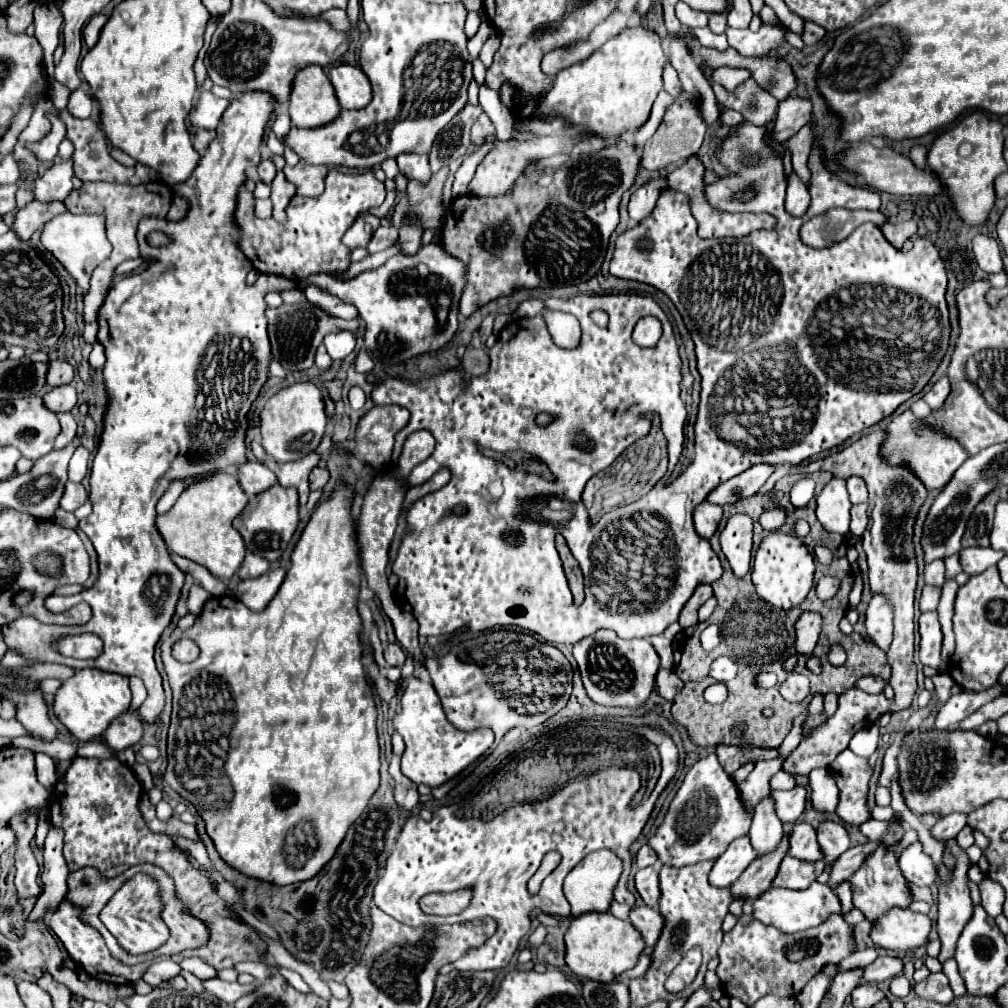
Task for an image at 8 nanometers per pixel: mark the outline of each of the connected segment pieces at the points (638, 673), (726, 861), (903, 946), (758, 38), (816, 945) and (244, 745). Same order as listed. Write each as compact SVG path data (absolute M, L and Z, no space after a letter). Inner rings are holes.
M598 629L594 635L584 637L574 645L574 659L578 661L578 669L586 687L588 697L594 703L610 705L610 707L642 707L648 695L654 689L654 679L658 673L658 653L652 643L646 639L620 639L610 629Z
M748 835L734 839L728 845L726 853L718 857L718 861L714 863L710 871L710 883L716 887L730 887L756 857L758 855L754 855Z
M890 909L870 931L870 939L876 947L888 951L916 951L930 933L930 919L928 915L914 913L910 909Z
M778 21L778 25L762 23L760 31L752 33L750 29L726 29L728 45L736 49L740 55L746 57L766 57L770 51L778 51L786 43L786 31L784 25Z
M840 913L830 915L830 919L826 919L826 923L820 923L818 927L798 931L798 933L792 933L792 935L786 935L786 933L782 933L782 931L770 927L770 925L760 923L752 915L740 915L734 929L724 935L724 943L720 945L720 951L718 951L720 965L718 965L716 973L720 977L720 985L724 985L724 993L744 1001L746 1005L754 1005L760 997L768 994L792 997L792 995L800 993L802 987L814 975L818 975L822 971L824 965L840 963L844 957L854 953L854 943L850 943L850 931L852 931L850 925L844 921L844 917Z
M340 487L340 489L334 491L334 495L328 501L324 501L324 503L320 503L316 507L316 511L312 513L308 525L304 527L304 531L300 535L300 541L296 543L296 547L292 551L292 557L290 557L292 567L288 569L284 583L280 585L278 593L272 597L272 601L268 603L268 607L264 611L260 611L260 613L250 611L248 607L244 607L244 603L240 603L240 601L236 601L232 597L212 597L210 601L206 601L206 605L202 609L202 615L194 623L194 627L186 629L186 631L174 629L170 633L170 637L162 643L162 661L164 661L164 669L168 673L168 681L173 694L171 723L167 737L168 767L166 767L164 779L168 779L170 787L178 789L178 793L182 797L190 799L190 803L196 807L198 815L200 815L202 807L208 807L208 809L202 809L200 817L204 819L206 833L212 839L212 843L214 843L218 855L222 857L222 861L226 861L226 865L230 865L232 869L236 869L236 871L240 871L240 873L244 873L248 877L262 879L262 881L274 883L278 887L308 881L308 879L316 877L326 867L326 863L336 855L336 851L338 851L342 839L346 837L350 825L366 811L366 807L370 803L370 797L374 795L374 791L378 789L378 783L380 783L380 777L378 777L380 753L378 753L378 735L376 735L376 707L374 707L372 689L370 689L370 685L366 681L364 667L360 663L362 649L360 649L358 633L362 629L362 621L360 621L360 615L358 615L358 609L356 609L358 587L360 587L360 577L358 577L360 557L358 557L358 545L356 545L356 539L354 539L354 521L352 521L352 515L350 515L350 505L352 505L350 489ZM184 637L194 639L196 645L200 647L200 657L196 661L192 661L192 663L180 663L180 661L176 661L172 657L172 645L178 639L184 639ZM186 671L202 671L202 675L194 675L194 679L190 679L190 683L186 683ZM234 703L238 703L238 711L242 711L242 723L236 723L236 705Z

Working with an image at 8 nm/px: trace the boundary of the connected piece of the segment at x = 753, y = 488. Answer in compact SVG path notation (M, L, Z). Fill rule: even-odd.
M754 465L750 469L746 469L742 475L736 475L734 479L720 483L708 497L708 503L720 503L720 505L728 505L728 503L736 503L744 497L750 497L754 493L760 491L760 487L764 485L764 481L772 475L774 467L772 465Z

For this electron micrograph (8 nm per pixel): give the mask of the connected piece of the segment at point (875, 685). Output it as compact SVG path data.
M860 677L856 681L856 689L862 689L866 693L880 693L884 689L884 679L880 679L880 677Z

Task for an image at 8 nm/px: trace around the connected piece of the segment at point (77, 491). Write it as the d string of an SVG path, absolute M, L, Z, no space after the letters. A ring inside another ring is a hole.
M68 481L66 483L66 491L64 491L64 497L60 499L60 507L64 511L74 511L76 507L80 507L82 503L88 501L88 493L84 489L82 483L72 483Z

